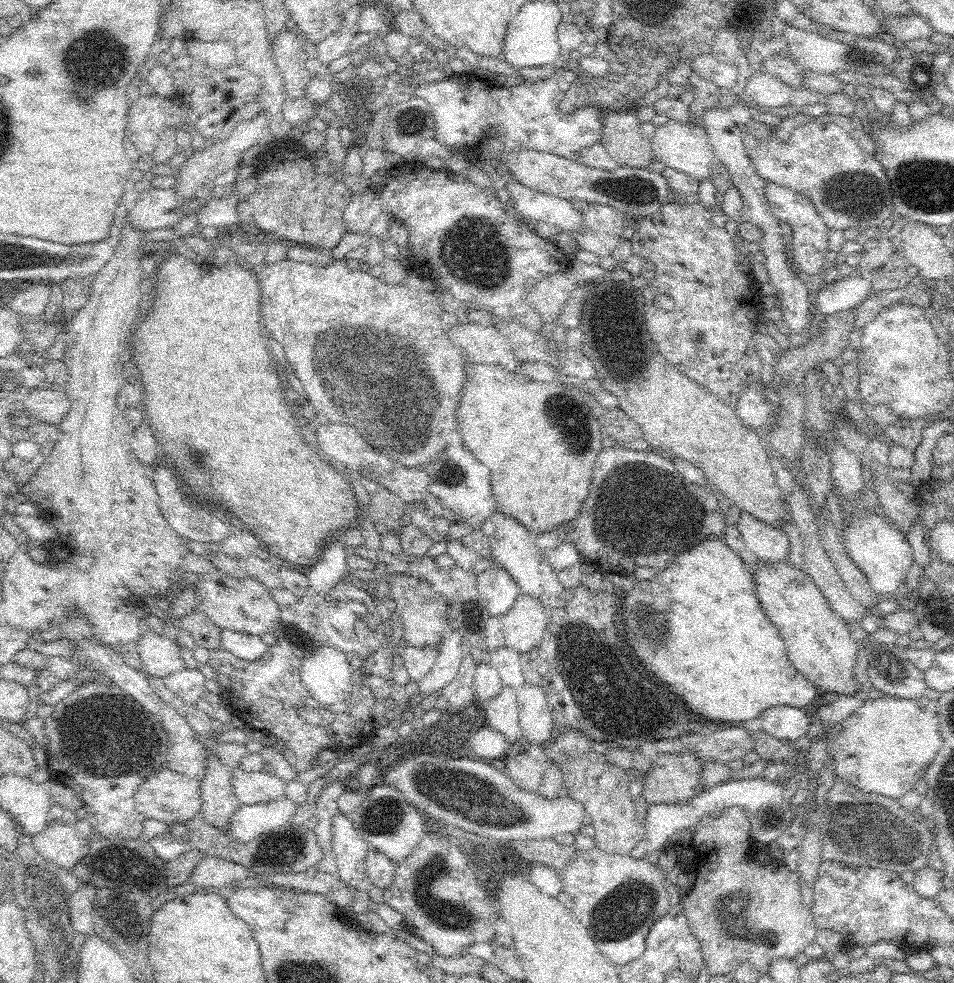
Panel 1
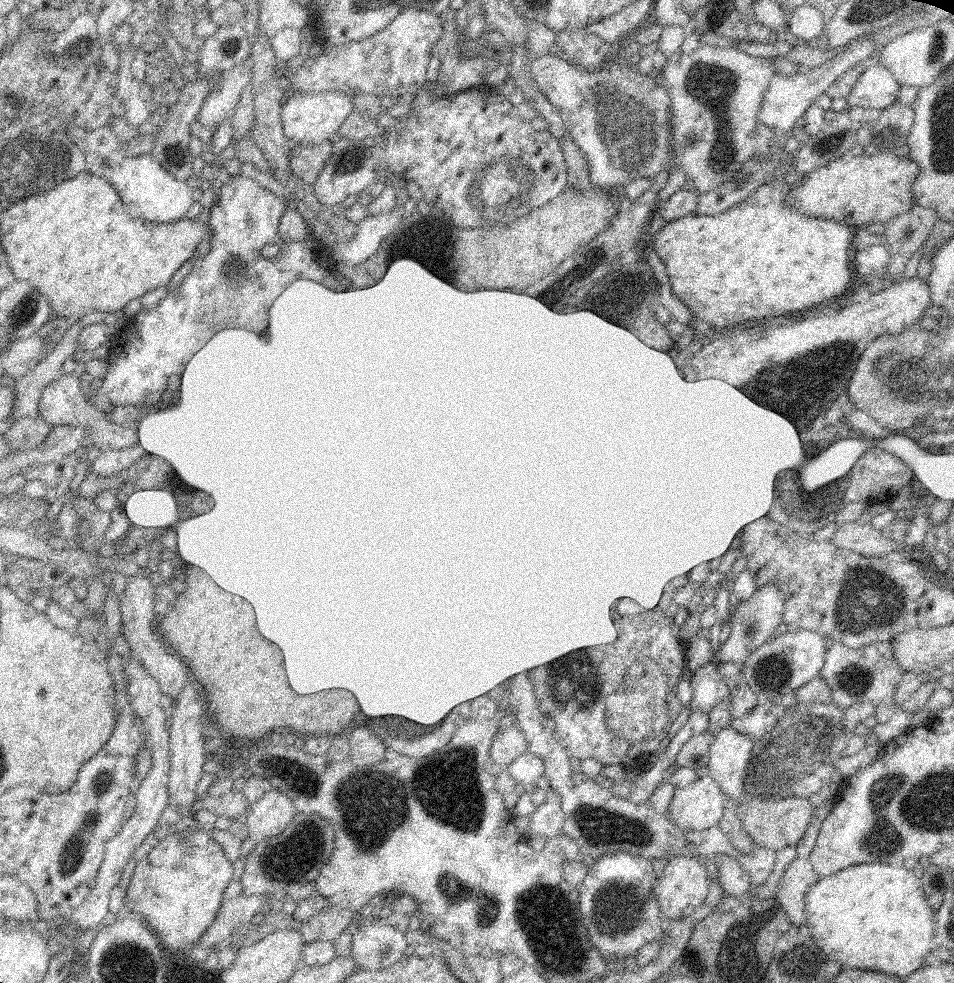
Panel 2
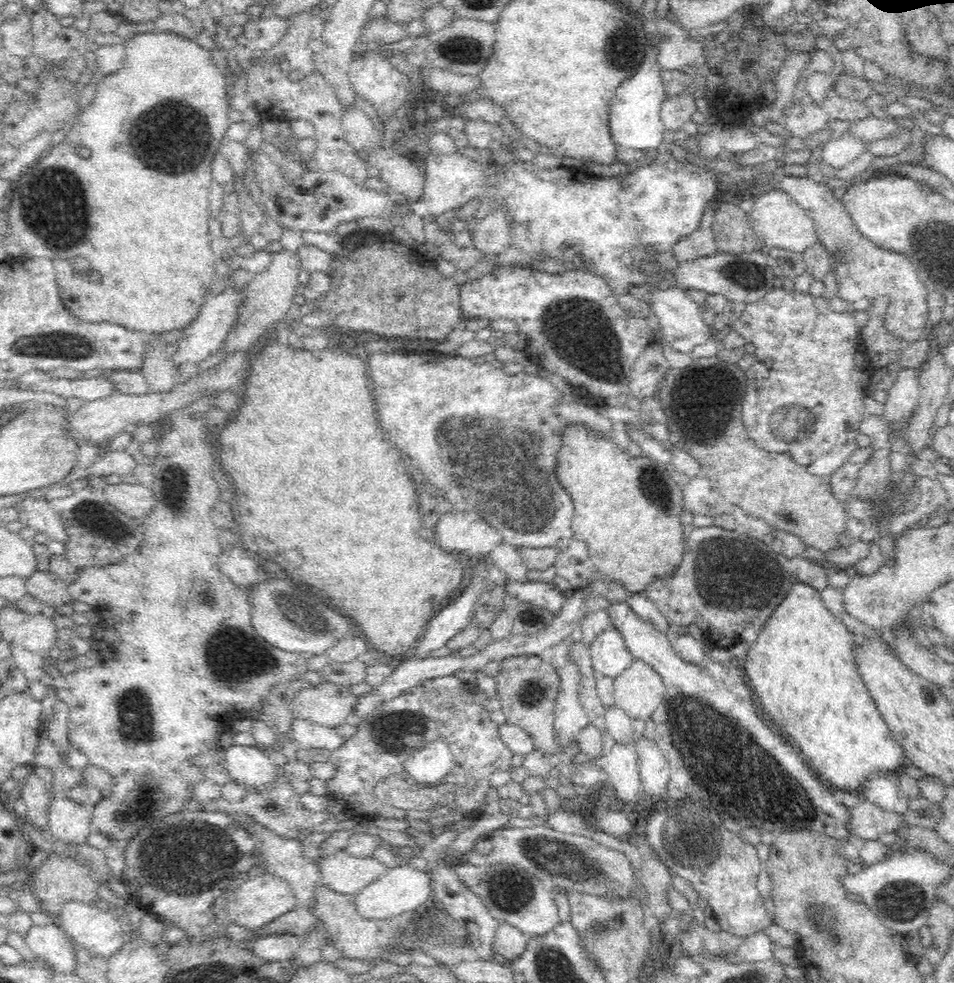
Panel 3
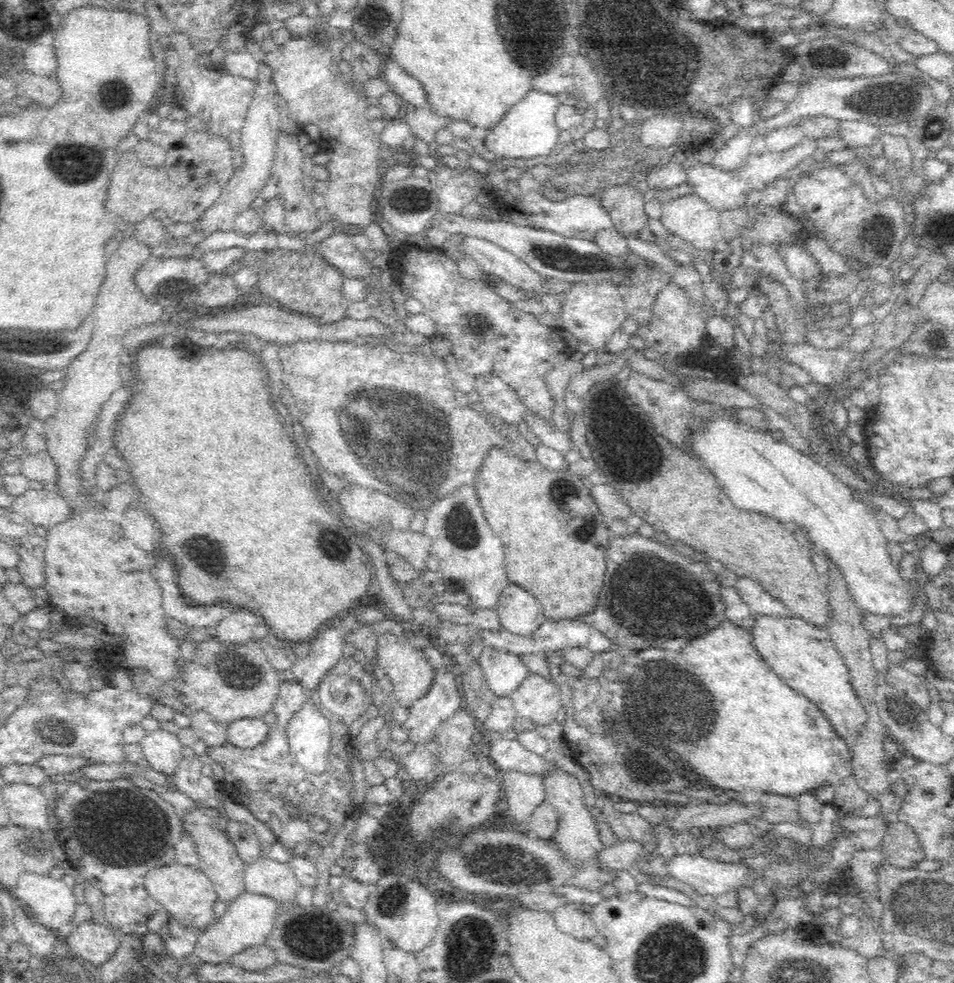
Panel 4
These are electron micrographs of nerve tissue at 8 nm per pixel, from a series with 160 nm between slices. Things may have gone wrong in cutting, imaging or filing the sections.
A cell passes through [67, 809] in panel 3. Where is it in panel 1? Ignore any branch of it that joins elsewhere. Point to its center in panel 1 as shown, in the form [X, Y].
[9, 700]

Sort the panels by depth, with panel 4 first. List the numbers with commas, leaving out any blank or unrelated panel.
4, 1, 3, 2

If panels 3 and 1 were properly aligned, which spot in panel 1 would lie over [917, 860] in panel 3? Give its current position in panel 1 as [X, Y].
[797, 773]

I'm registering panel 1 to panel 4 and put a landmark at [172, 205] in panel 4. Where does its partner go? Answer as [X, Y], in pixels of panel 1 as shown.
[184, 135]

